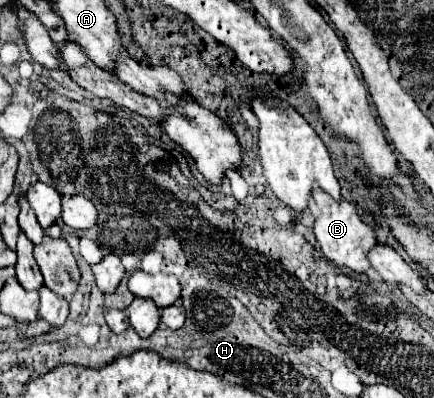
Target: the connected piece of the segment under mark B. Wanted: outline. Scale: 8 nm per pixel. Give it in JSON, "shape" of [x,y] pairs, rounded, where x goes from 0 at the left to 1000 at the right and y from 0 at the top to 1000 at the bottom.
{"shape":[[[724,475],[724,505],[737,520],[737,545],[728,550],[724,585],[728,585],[728,606],[742,621],[747,646],[779,671],[802,671],[816,686],[839,691],[853,676],[848,631],[866,616],[866,590],[857,570],[829,555],[816,515],[802,505],[770,505],[760,490],[742,485],[737,475]]]}

